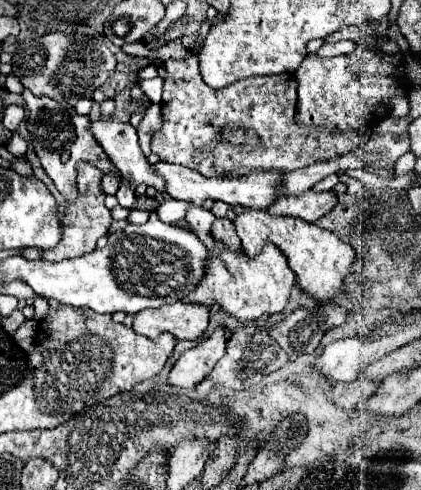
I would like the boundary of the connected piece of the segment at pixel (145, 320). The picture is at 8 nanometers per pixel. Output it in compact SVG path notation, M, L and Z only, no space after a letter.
M174 302L170 306L146 308L134 316L134 332L150 340L156 340L162 332L172 334L178 340L200 340L208 328L210 310L204 306Z

